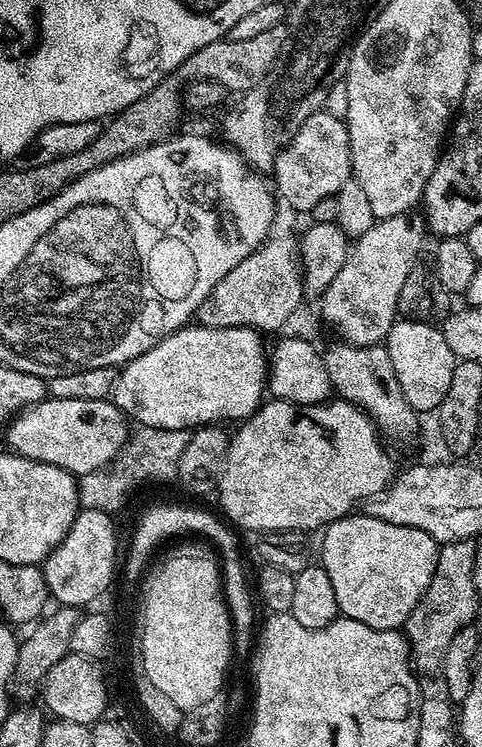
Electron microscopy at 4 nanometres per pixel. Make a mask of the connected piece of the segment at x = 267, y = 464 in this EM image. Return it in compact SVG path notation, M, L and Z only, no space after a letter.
M339 398L329 399L323 404L291 404L289 400L269 399L267 402L261 403L251 416L247 417L239 425L240 428L235 433L231 433L228 441L228 452L224 455L224 468L220 472L220 482L218 485L218 497L220 496L220 504L224 507L223 515L237 529L249 528L252 532L261 532L267 534L270 532L281 531L285 526L292 526L295 520L300 520L304 516L304 507L312 504L312 524L317 530L323 529L325 525L330 525L335 520L349 515L353 511L352 508L356 503L367 502L383 493L384 489L392 483L394 479L394 471L392 472L392 456L383 448L382 437L376 431L376 425L373 424L371 418L364 413L357 404L350 404L347 400Z

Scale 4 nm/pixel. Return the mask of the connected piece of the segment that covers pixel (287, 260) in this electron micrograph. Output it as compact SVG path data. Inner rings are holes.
M276 236L251 252L198 306L195 319L202 328L254 328L261 334L276 332L306 300L305 273L302 271L300 244L295 236Z

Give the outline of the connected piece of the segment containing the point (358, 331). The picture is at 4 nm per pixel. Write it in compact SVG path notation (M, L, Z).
M405 214L376 220L366 234L355 237L345 264L319 297L324 320L346 344L379 344L387 341L388 331L398 319L398 294L406 274L417 267L416 255L424 244L426 220L423 215Z

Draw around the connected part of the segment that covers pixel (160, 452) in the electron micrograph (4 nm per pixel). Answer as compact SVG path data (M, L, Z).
M137 427L129 435L123 450L112 461L98 470L90 470L90 474L79 477L81 509L89 508L116 514L119 508L127 506L128 499L139 488L144 488L147 484L164 484L167 480L175 481L178 462L182 458L182 450L186 450L188 437L189 433L183 428L166 430Z

